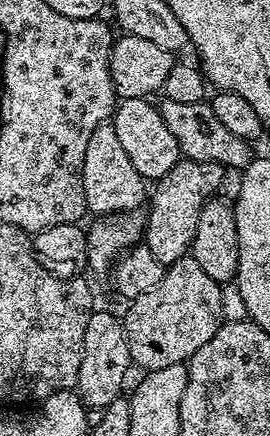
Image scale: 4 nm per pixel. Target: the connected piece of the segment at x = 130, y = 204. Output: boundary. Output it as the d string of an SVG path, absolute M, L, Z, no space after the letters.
M112 122L99 125L91 134L91 142L87 142L87 154L83 154L83 194L86 209L90 213L94 212L92 215L97 218L110 216L116 212L131 212L140 209L146 203L147 181L139 174L139 170L135 170L135 166L131 166L131 158L127 158L119 137L115 135L115 126Z

